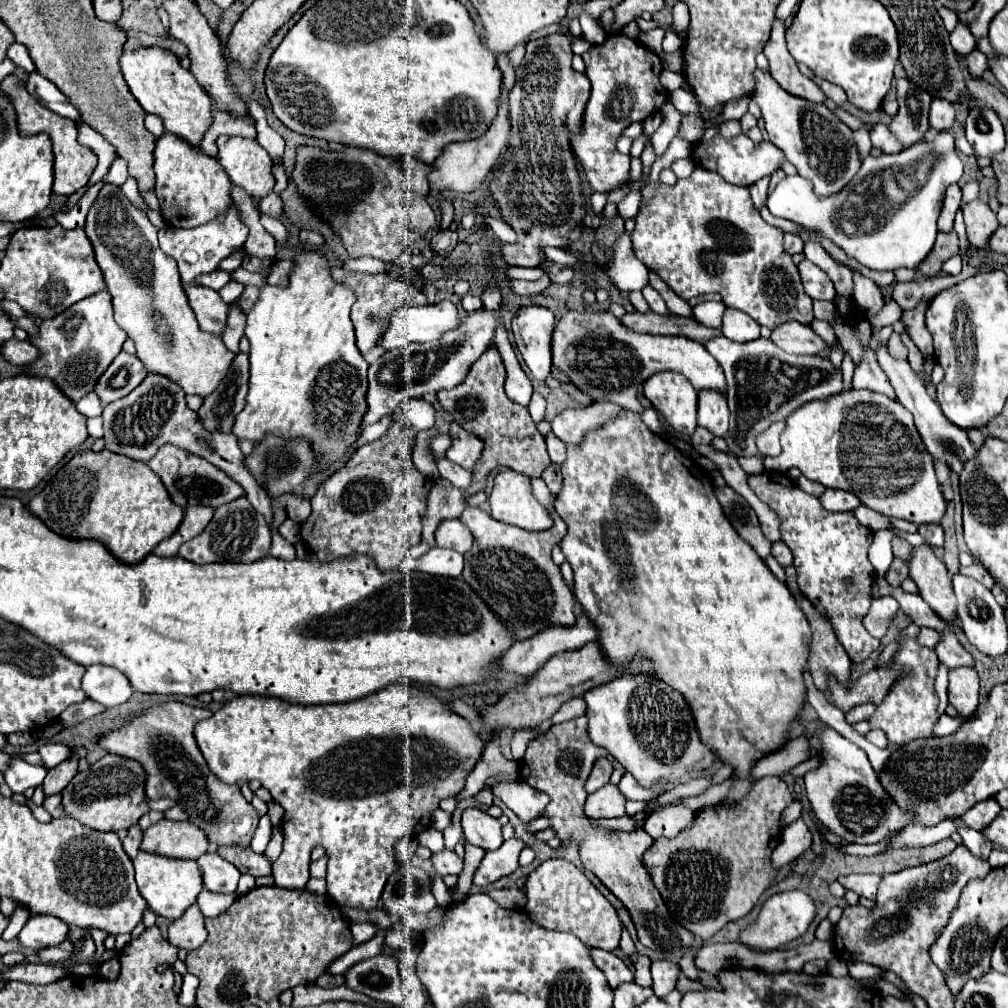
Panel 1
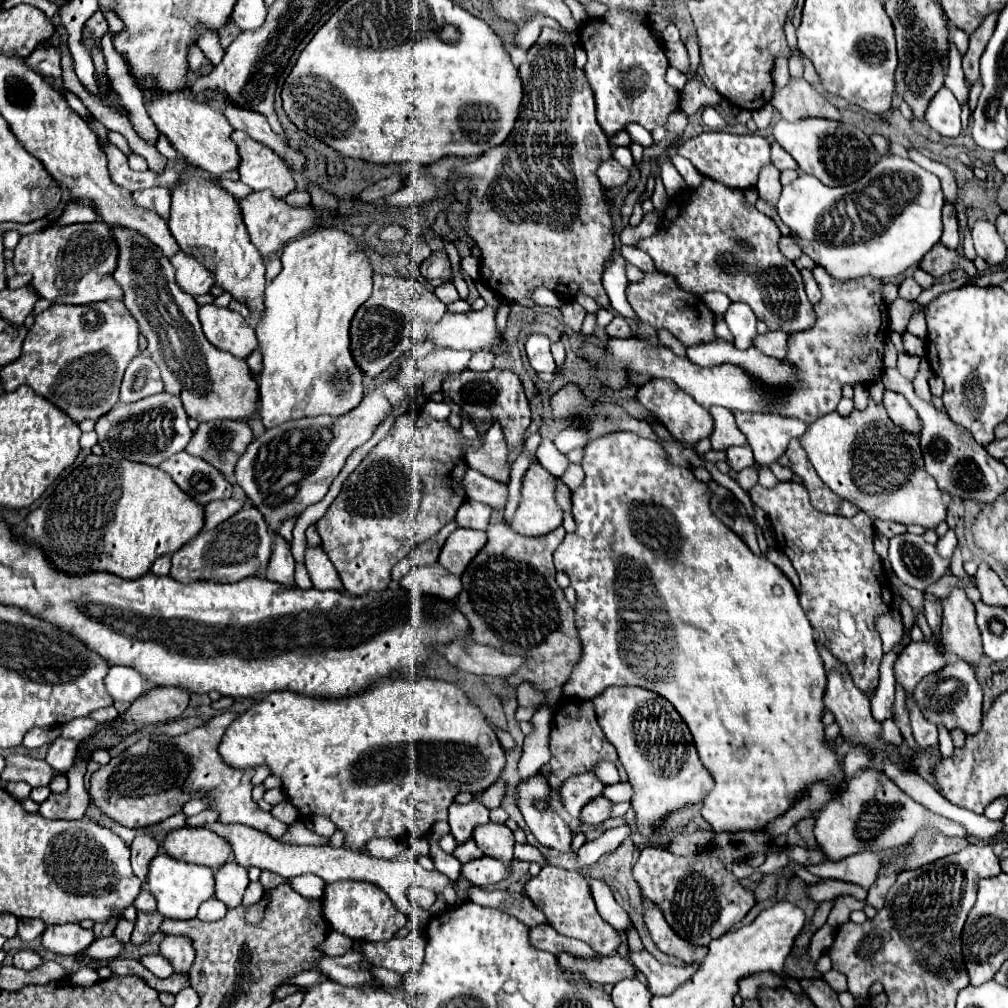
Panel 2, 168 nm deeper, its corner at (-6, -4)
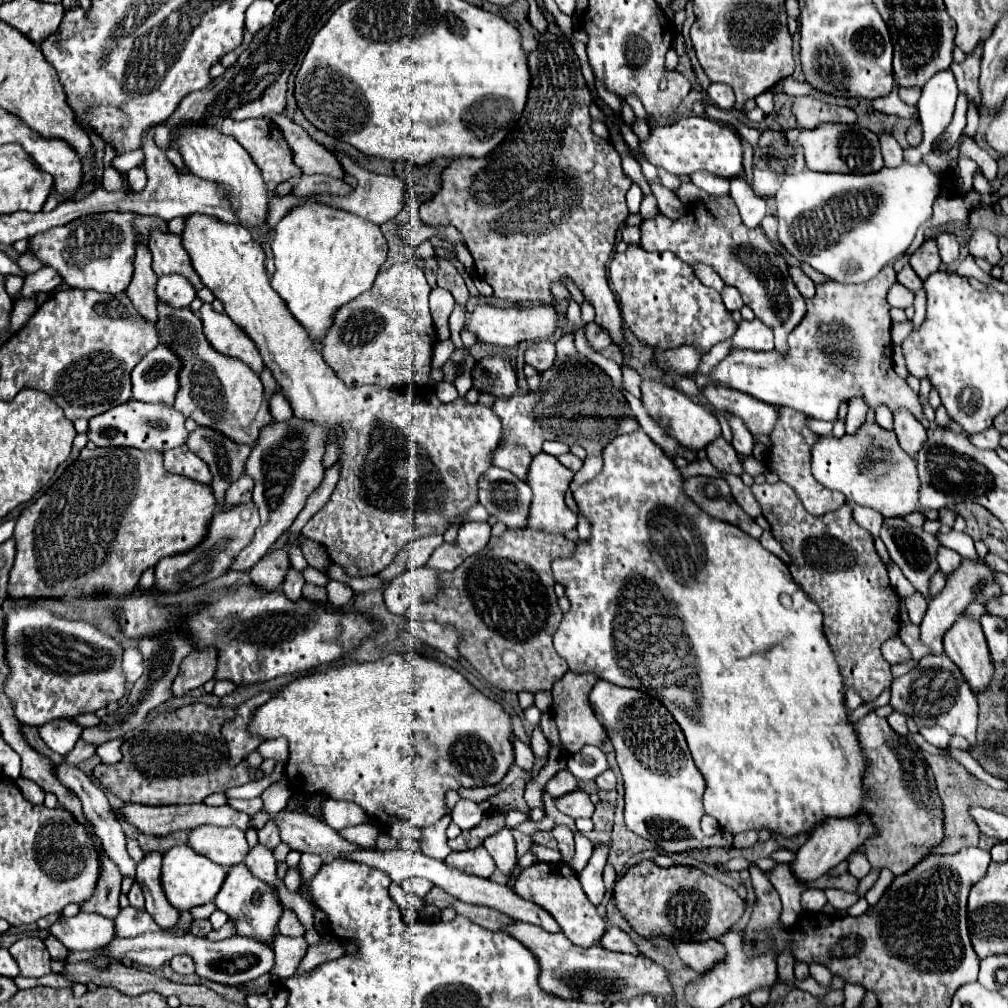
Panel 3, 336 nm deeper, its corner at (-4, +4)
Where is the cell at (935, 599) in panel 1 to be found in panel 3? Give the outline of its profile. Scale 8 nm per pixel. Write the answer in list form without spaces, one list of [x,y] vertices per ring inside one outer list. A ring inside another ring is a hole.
[[[965,614],[947,630],[945,638],[943,638],[943,648],[945,648],[945,654],[957,664],[957,668],[961,670],[961,674],[965,676],[965,680],[969,682],[971,690],[975,694],[983,692],[987,686],[989,686],[989,680],[993,678],[993,662],[991,662],[991,656],[989,656],[989,648],[987,648],[987,642],[985,642],[985,636],[983,636],[983,630],[979,626],[979,622],[973,622],[971,618],[967,618]]]

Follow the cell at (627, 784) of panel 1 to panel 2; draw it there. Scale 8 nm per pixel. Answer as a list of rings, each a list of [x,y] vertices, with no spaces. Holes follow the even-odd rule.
[[[619,782],[619,784],[607,786],[603,796],[607,796],[613,802],[629,802],[631,796],[633,796],[633,788],[631,788],[629,782]]]

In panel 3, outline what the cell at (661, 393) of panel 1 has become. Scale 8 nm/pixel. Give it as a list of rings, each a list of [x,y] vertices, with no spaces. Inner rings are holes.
[[[643,380],[641,382],[641,402],[647,414],[663,428],[663,432],[677,440],[681,448],[689,448],[693,452],[699,452],[707,448],[717,436],[721,436],[719,420],[709,414],[707,408],[703,408],[699,402],[693,402],[689,396],[679,392],[677,388],[669,388],[663,382],[657,380]]]

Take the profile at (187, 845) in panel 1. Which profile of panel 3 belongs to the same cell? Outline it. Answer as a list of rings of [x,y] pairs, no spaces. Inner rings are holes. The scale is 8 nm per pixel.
[[[199,826],[189,834],[189,846],[221,866],[243,864],[249,854],[249,844],[239,828]]]

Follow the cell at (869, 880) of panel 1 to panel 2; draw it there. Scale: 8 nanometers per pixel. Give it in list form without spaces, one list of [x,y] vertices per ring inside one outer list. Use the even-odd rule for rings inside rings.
[[[823,880],[821,884],[811,886],[807,892],[817,902],[833,900],[837,896],[855,896],[857,900],[865,900],[865,896],[867,896],[865,888],[851,884],[851,882],[843,882],[843,880]]]

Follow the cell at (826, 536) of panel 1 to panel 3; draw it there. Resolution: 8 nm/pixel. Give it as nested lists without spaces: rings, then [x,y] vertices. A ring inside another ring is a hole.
[[[783,482],[753,484],[751,492],[771,524],[773,536],[791,556],[789,570],[793,580],[823,608],[823,630],[839,662],[845,686],[853,686],[865,702],[873,702],[893,682],[891,666],[881,656],[881,644],[895,638],[901,628],[901,600],[889,584],[885,564],[873,546],[873,536],[853,520],[847,504],[837,512],[813,516],[805,512],[801,500]]]

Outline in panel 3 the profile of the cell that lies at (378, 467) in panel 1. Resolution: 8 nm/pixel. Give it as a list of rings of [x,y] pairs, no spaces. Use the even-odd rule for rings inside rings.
[[[191,214],[187,216],[181,238],[203,286],[223,302],[225,314],[229,314],[229,318],[255,342],[265,366],[273,372],[279,390],[285,392],[293,414],[301,420],[323,424],[326,444],[332,434],[339,434],[341,428],[339,482],[329,502],[315,512],[303,528],[303,536],[325,546],[331,562],[341,564],[349,576],[375,576],[393,562],[405,544],[431,534],[443,534],[445,524],[447,528],[453,526],[459,516],[469,512],[479,502],[477,480],[489,466],[493,466],[491,458],[501,440],[501,420],[491,408],[467,404],[465,398],[443,404],[435,396],[435,388],[415,392],[381,386],[361,386],[357,390],[347,388],[323,360],[319,350],[313,348],[313,342],[305,336],[305,328],[289,316],[289,308],[285,308],[281,296],[277,296],[271,288],[263,264],[265,252],[253,240],[249,230],[221,222],[213,216]]]

